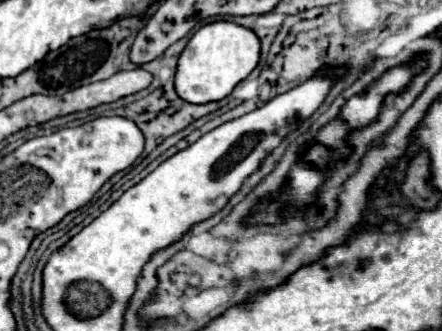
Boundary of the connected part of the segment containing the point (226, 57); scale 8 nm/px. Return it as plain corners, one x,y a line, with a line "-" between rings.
216,21
200,27
178,59
176,69
176,93
194,105
204,105
210,101
220,101
232,93
232,89
246,79
252,69
258,65
260,59
260,39
254,31
230,23
230,21

